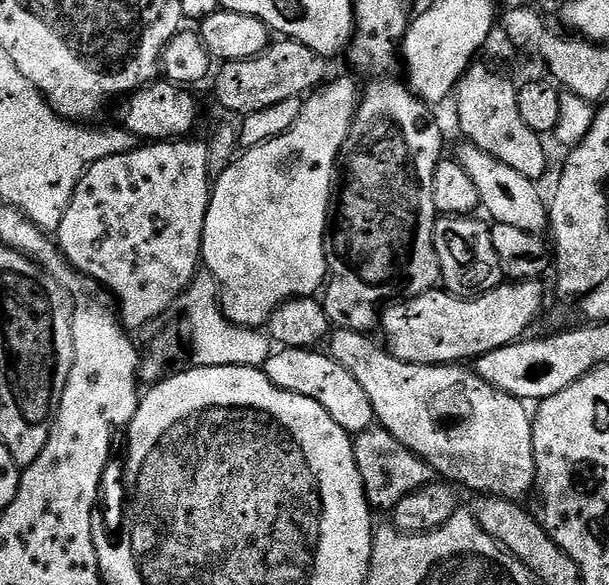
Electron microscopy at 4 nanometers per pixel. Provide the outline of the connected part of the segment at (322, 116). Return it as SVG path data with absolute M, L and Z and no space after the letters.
M353 78L328 80L303 101L297 123L293 123L285 135L240 152L237 160L214 178L211 202L203 224L201 261L219 285L219 308L233 324L259 329L266 326L281 303L295 297L315 297L318 289L320 292L324 288L329 274L323 238L333 200L333 182L360 100L361 89L355 86Z

